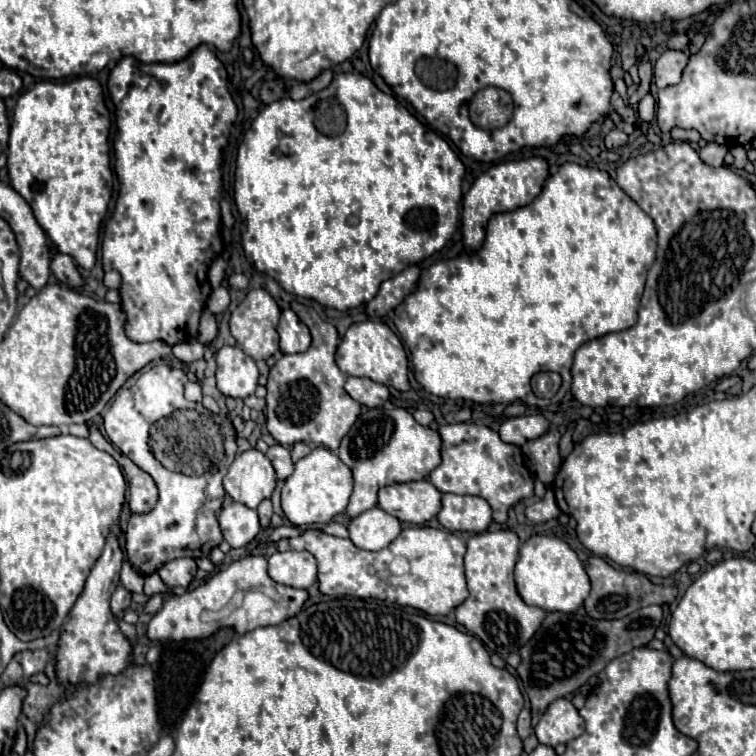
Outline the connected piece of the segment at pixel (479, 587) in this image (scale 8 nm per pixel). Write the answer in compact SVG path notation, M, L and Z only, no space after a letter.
M493 530L471 536L465 552L469 598L455 608L455 620L477 636L487 650L499 654L503 660L507 660L509 652L517 652L521 644L527 644L545 618L545 612L527 606L521 596L517 596L513 568L519 560L519 544L519 536L513 530Z

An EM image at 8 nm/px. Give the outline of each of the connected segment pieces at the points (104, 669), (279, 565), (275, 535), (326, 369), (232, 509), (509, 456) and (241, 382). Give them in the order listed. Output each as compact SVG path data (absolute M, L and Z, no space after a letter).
M115 520L111 532L105 542L105 550L95 562L91 574L87 576L85 590L77 598L77 604L71 610L67 624L63 624L63 634L59 640L59 654L57 654L57 676L61 684L83 684L89 680L99 680L105 674L117 674L127 668L131 644L121 634L115 616L109 612L109 598L119 586L119 570L125 560L125 552L121 548L121 522Z
M275 552L269 558L269 576L279 584L307 590L317 580L317 562L309 552Z
M279 526L279 528L275 528L273 532L271 532L271 540L281 540L281 538L293 538L293 536L299 536L299 534L303 534L305 530L303 528L297 528L297 526Z
M291 304L291 308L305 320L311 330L311 346L299 354L285 354L279 358L267 378L267 430L283 446L293 446L295 442L313 442L329 450L337 450L345 432L357 420L361 406L345 392L343 384L347 374L335 364L335 346L339 344L339 334L333 324L319 318L313 308L303 304Z
M233 502L221 510L219 524L223 530L223 538L231 544L231 548L247 546L261 530L257 512L239 502Z
M445 424L439 428L443 438L443 462L431 472L431 482L441 492L471 494L489 502L493 522L507 522L509 508L519 500L534 496L534 479L519 446L505 444L495 430L477 424Z
M223 346L215 352L217 388L231 398L247 398L255 394L259 370L255 360L239 346Z

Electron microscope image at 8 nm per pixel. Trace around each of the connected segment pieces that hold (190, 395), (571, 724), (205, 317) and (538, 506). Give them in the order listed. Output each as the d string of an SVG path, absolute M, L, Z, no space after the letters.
M187 382L187 384L185 384L185 398L191 400L191 402L201 402L203 394L201 394L199 382Z
M567 698L553 700L535 726L539 742L547 746L565 744L581 736L583 730L585 730L585 720Z
M204 309L199 323L198 341L204 345L209 344L215 339L217 331L215 316L208 309Z
M547 490L541 500L533 502L531 506L527 506L525 514L527 514L527 518L529 518L531 522L539 524L539 522L547 522L547 520L557 518L557 516L561 514L561 510L559 510L559 506L557 506L557 502L555 502L553 492Z

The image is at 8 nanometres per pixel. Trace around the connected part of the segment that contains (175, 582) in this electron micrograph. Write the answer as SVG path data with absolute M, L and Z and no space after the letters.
M177 558L161 564L157 574L167 586L183 586L187 588L191 584L193 572L197 570L197 564L193 558Z

